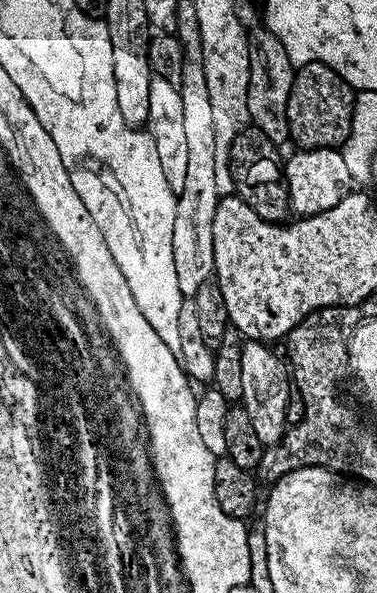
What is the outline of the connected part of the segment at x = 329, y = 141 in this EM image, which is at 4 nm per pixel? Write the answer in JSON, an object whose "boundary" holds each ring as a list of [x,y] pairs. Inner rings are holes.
{"boundary":[[[315,61],[299,66],[287,100],[288,134],[300,149],[341,148],[353,125],[356,91],[330,66]]]}

